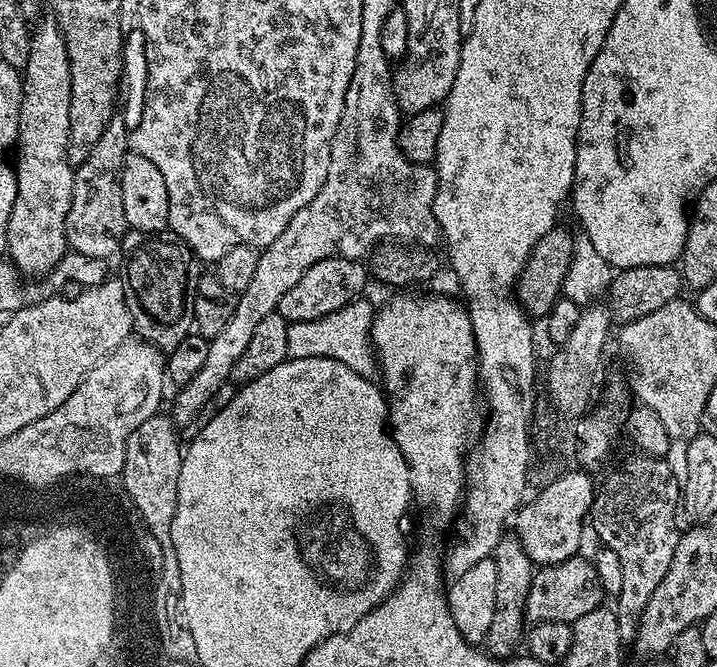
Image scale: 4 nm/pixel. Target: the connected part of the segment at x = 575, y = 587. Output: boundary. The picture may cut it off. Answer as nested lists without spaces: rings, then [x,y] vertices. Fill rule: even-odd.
[[[583,555],[571,556],[566,562],[558,562],[549,568],[540,568],[532,577],[530,598],[526,598],[526,617],[532,624],[540,622],[566,622],[575,624],[582,614],[601,607],[606,593],[600,584],[595,563],[583,560]]]

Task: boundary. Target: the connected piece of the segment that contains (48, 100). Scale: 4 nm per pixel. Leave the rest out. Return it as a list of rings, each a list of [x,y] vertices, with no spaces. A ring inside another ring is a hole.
[[[41,19],[39,23],[31,29],[32,41],[30,42],[30,62],[22,69],[22,106],[20,107],[20,117],[18,118],[18,138],[14,149],[14,167],[16,170],[16,197],[14,198],[14,210],[10,210],[10,222],[6,230],[8,239],[7,259],[16,265],[17,270],[28,278],[43,278],[69,251],[68,239],[66,238],[66,214],[70,214],[70,198],[74,190],[74,166],[68,160],[68,139],[70,138],[70,54],[66,54],[66,42],[62,38],[60,28],[55,19]]]

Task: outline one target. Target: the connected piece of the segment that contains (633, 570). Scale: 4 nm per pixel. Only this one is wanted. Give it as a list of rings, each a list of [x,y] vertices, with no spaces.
[[[635,454],[617,472],[612,472],[596,490],[596,500],[592,503],[590,528],[600,535],[600,544],[614,550],[618,554],[618,562],[622,562],[622,590],[615,593],[614,611],[620,623],[621,637],[628,638],[635,633],[640,624],[642,614],[646,610],[646,602],[650,602],[654,590],[658,590],[658,582],[666,578],[666,570],[670,570],[670,558],[674,558],[674,550],[680,541],[681,525],[676,525],[676,504],[682,500],[682,481],[670,470],[667,459],[659,456]]]

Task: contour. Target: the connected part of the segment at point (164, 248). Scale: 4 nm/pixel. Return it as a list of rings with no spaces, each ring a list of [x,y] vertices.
[[[131,230],[124,233],[119,255],[124,256],[122,279],[128,294],[133,333],[165,354],[172,352],[194,328],[192,297],[198,283],[196,255],[188,244],[171,234]]]

